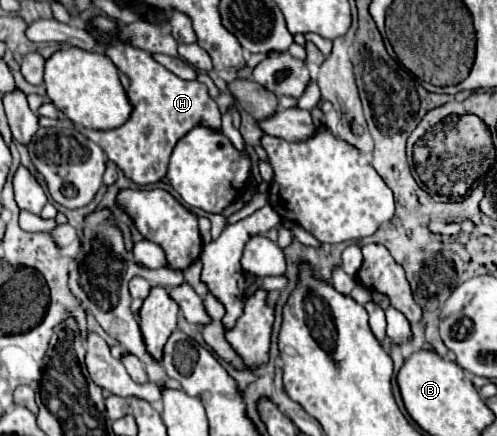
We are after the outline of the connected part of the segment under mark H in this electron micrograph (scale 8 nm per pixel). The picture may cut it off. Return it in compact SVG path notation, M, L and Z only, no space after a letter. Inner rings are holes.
M109 44L105 56L125 74L131 82L127 90L133 112L125 124L113 130L83 130L93 142L97 142L107 158L117 164L127 178L135 184L153 184L167 174L167 164L175 144L195 126L205 126L213 132L221 132L221 112L215 100L207 94L207 86L197 80L181 80L161 66L149 52L133 48L131 44Z

